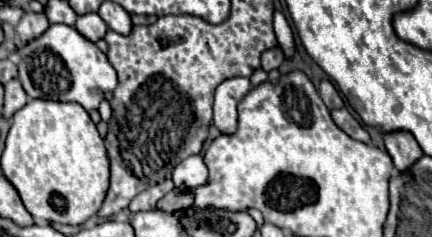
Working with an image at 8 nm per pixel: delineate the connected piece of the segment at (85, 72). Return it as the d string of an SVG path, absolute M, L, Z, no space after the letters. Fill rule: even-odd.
M51 25L37 41L19 47L19 81L25 93L33 99L51 99L63 103L79 103L85 109L99 109L101 101L111 101L117 87L117 73L107 61L105 53L95 43L87 41L67 25Z

